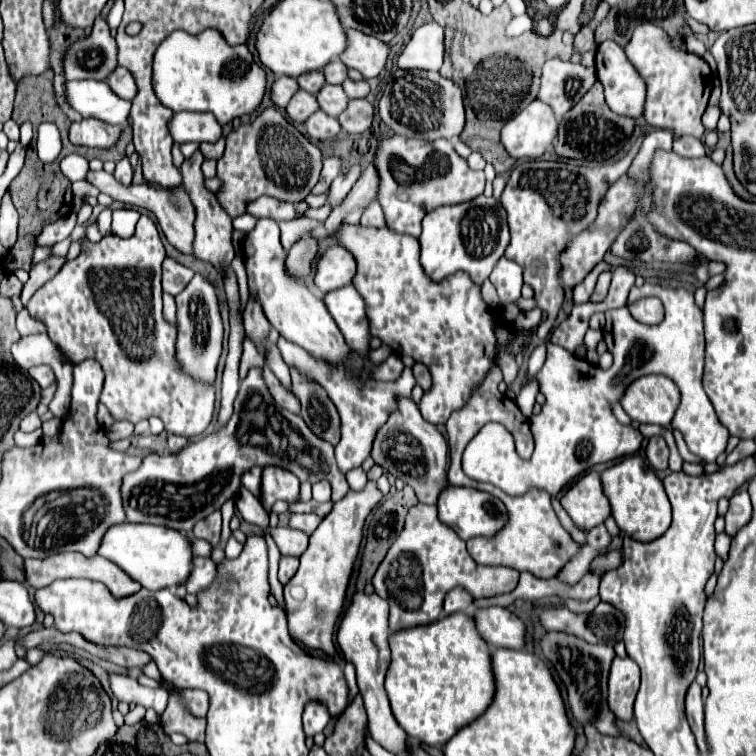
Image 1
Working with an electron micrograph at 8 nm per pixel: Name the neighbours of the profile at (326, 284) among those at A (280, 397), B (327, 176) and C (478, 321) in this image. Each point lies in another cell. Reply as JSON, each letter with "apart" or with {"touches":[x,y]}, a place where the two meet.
{"A":"apart","B":"apart","C":{"touches":[353,257]}}

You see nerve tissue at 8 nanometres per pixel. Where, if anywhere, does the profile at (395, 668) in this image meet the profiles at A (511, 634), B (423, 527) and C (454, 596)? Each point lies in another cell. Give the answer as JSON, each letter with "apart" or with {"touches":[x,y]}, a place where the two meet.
{"A":{"touches":[479,633]},"B":{"touches":[417,625]},"C":{"touches":[457,611]}}

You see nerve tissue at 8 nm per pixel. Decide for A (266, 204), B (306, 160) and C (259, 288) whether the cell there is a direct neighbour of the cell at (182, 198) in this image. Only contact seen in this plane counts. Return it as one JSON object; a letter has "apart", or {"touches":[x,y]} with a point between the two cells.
{"A":"apart","B":"apart","C":"apart"}

